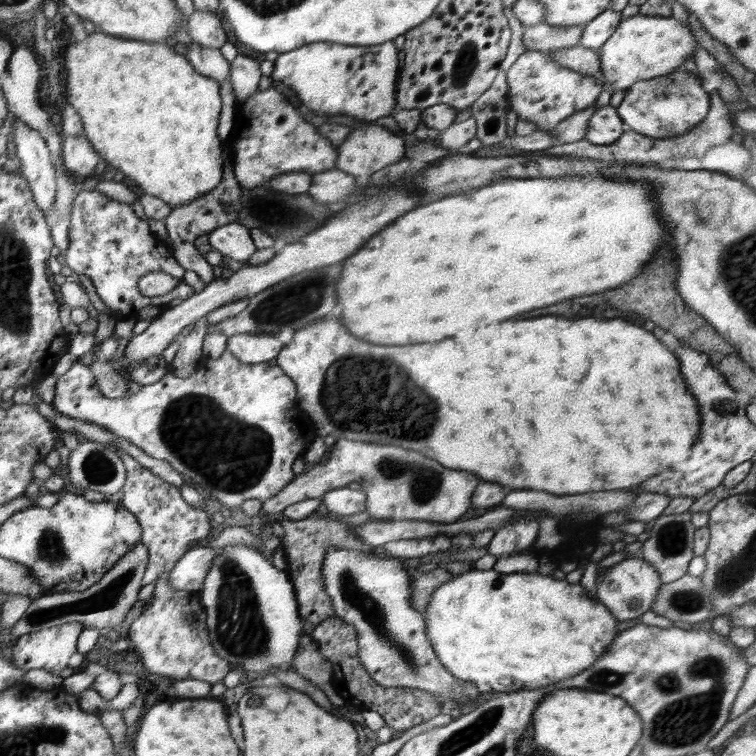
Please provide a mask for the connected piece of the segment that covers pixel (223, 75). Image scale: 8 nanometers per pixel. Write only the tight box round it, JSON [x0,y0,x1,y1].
[185,42,230,81]

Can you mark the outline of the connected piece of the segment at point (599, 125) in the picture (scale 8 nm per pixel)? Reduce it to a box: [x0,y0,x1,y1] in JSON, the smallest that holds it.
[584,105,629,145]

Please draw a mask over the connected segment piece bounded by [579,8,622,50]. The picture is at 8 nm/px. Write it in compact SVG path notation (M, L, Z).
M606 9L585 24L579 44L588 49L600 49L620 24L621 19L621 12Z

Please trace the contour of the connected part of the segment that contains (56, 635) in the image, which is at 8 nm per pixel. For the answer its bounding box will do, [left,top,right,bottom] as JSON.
[12,622,85,672]

